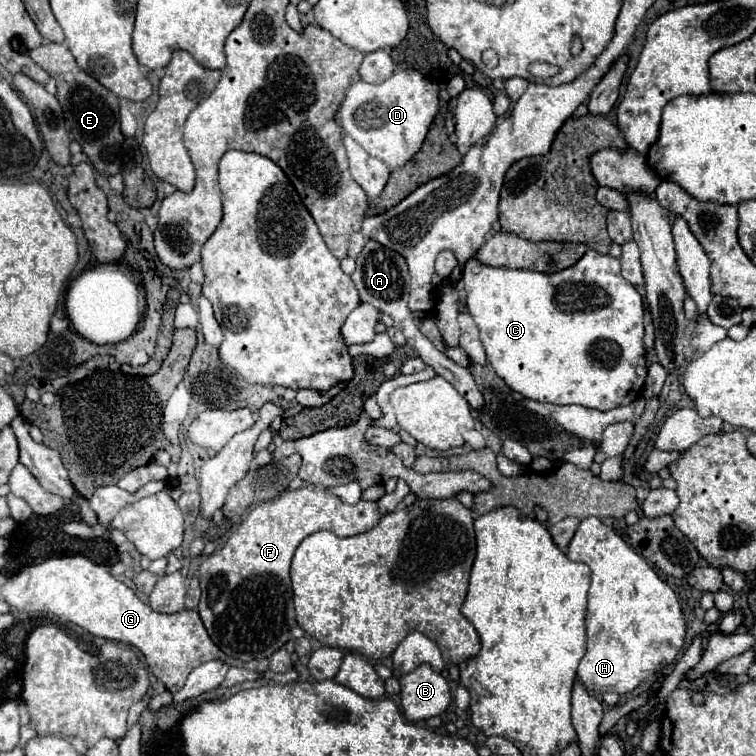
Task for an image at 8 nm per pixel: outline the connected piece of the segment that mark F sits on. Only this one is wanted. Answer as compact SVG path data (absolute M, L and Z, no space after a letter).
M312 487L288 491L274 501L252 507L226 545L200 563L202 599L198 613L212 641L228 657L240 661L264 659L276 653L296 627L290 561L300 541L318 529L352 537L376 527L380 517L378 505L372 501L360 499L356 505L346 505L340 497Z

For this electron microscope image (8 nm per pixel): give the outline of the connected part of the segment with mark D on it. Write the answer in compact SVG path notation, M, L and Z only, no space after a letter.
M396 71L380 85L356 81L346 91L340 107L340 125L364 151L388 167L402 167L420 149L434 115L438 113L438 85L418 71Z

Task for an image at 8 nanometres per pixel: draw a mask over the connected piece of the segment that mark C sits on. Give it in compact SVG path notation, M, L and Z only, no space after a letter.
M586 251L584 257L572 267L550 275L490 267L478 259L470 259L462 271L462 285L468 293L466 303L480 329L488 363L510 389L540 403L576 403L600 411L628 405L640 397L646 379L642 341L644 305L636 287L620 275L618 259Z

